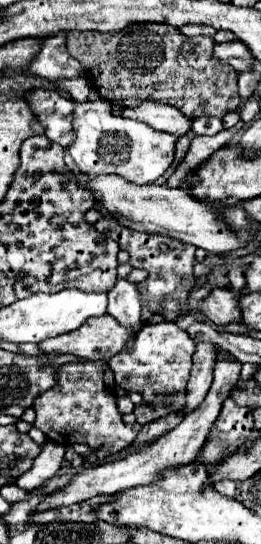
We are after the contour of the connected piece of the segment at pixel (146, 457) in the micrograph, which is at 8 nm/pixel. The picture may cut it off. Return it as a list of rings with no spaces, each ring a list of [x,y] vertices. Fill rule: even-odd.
[[[217,357],[213,385],[211,385],[207,397],[201,401],[199,409],[195,409],[195,413],[187,413],[183,417],[183,421],[173,431],[159,437],[153,445],[149,445],[141,453],[135,453],[135,455],[129,455],[125,459],[111,461],[111,463],[105,463],[105,465],[81,469],[65,487],[45,495],[45,499],[37,505],[37,511],[41,513],[45,509],[59,509],[59,507],[65,507],[65,505],[89,501],[91,497],[97,497],[97,495],[115,495],[119,491],[125,491],[125,489],[131,489],[131,487],[137,487],[137,485],[147,485],[147,483],[159,479],[165,469],[175,469],[175,467],[191,463],[195,459],[197,451],[203,447],[215,419],[219,417],[223,401],[231,395],[231,389],[239,381],[239,373],[241,373],[241,363],[239,361],[227,359],[227,357]]]

